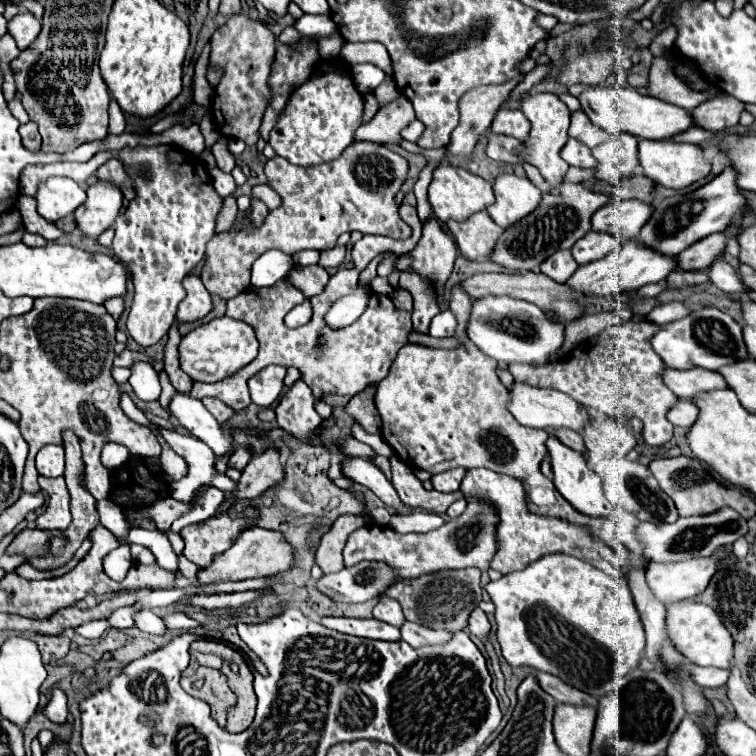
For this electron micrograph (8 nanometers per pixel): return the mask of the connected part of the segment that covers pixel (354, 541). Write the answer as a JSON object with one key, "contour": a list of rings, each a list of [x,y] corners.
{"contour":[[[474,497],[469,498],[462,517],[448,519],[440,529],[422,533],[422,535],[418,535],[418,533],[402,535],[388,525],[368,521],[364,527],[360,527],[348,535],[346,547],[342,551],[344,567],[352,567],[360,561],[384,561],[386,565],[390,565],[394,569],[396,583],[410,581],[420,575],[436,573],[436,571],[444,571],[444,569],[478,567],[482,571],[488,571],[488,565],[500,545],[498,533],[496,533],[498,521],[500,519],[494,508]]]}

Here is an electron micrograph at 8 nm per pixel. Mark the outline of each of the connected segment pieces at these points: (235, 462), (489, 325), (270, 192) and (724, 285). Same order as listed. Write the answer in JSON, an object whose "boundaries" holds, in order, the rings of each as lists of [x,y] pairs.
{"boundaries":[[[[236,449],[234,451],[234,455],[228,459],[228,467],[234,467],[234,469],[238,469],[238,471],[244,471],[244,467],[248,465],[248,461],[250,461],[250,455],[248,455],[248,451],[244,451],[244,449]]],[[[486,295],[474,299],[468,325],[466,325],[468,339],[488,357],[494,361],[520,361],[532,365],[546,365],[550,363],[552,355],[564,343],[564,327],[546,319],[544,311],[534,303],[514,299],[508,295]]],[[[266,183],[266,185],[256,185],[256,187],[252,187],[252,195],[258,197],[258,199],[262,199],[262,201],[268,205],[268,209],[276,209],[276,207],[282,205],[280,195],[278,195],[268,183]]],[[[724,253],[718,255],[718,257],[712,261],[712,265],[710,265],[710,269],[708,269],[708,275],[710,275],[710,281],[712,281],[718,289],[722,289],[724,293],[728,293],[728,295],[744,295],[744,289],[746,289],[746,287],[742,285],[742,281],[740,281],[736,269],[726,263]]]]}

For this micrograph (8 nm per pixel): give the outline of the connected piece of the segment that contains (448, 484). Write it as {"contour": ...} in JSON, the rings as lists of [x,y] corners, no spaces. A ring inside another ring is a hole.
{"contour":[[[448,469],[444,473],[438,473],[432,477],[432,485],[436,491],[440,493],[452,493],[452,491],[458,491],[460,489],[460,483],[462,483],[462,477],[464,477],[466,469]]]}

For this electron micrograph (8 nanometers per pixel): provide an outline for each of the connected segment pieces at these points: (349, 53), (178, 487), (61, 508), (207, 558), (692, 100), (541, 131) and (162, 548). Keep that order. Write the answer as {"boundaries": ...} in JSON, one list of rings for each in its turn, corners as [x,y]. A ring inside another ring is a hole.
{"boundaries":[[[[346,43],[340,57],[344,57],[350,67],[358,63],[372,63],[380,67],[386,75],[392,75],[392,61],[382,43]]],[[[160,429],[160,433],[164,435],[164,439],[168,439],[168,445],[180,455],[184,457],[186,465],[188,465],[188,473],[184,479],[176,481],[170,485],[170,495],[174,495],[174,499],[188,503],[194,497],[194,491],[198,491],[204,483],[216,489],[222,489],[226,493],[234,491],[236,483],[232,479],[228,479],[224,473],[216,471],[216,459],[212,455],[212,451],[208,451],[206,443],[200,443],[200,439],[192,437],[192,435],[180,435],[176,431],[170,429]]],[[[40,477],[38,483],[42,491],[48,493],[50,497],[46,511],[36,519],[38,527],[40,529],[66,529],[72,521],[72,515],[70,515],[70,495],[66,491],[64,477],[60,479]]],[[[248,509],[246,517],[240,519],[232,519],[224,513],[204,523],[184,527],[180,533],[185,543],[184,556],[198,567],[206,567],[220,551],[226,551],[236,541],[236,535],[242,533],[240,523],[248,519],[256,519],[256,509]]],[[[654,57],[650,67],[650,95],[652,97],[678,105],[686,111],[692,111],[698,103],[710,99],[714,93],[716,93],[714,89],[708,89],[702,93],[692,91],[672,73],[672,67],[664,57]]],[[[538,93],[532,97],[522,99],[522,113],[526,115],[526,119],[530,121],[530,135],[528,139],[522,143],[520,149],[516,149],[514,153],[524,161],[530,163],[534,167],[540,169],[542,177],[546,179],[546,183],[550,187],[556,187],[562,183],[564,173],[568,171],[568,165],[560,159],[560,149],[566,145],[568,141],[568,127],[570,127],[570,111],[568,107],[554,95],[554,93]]],[[[132,527],[128,531],[126,537],[118,537],[118,543],[120,545],[130,545],[130,543],[136,543],[136,545],[142,545],[146,549],[150,549],[156,557],[156,563],[172,573],[178,571],[178,555],[174,553],[168,537],[164,537],[164,533],[160,533],[158,529],[142,529],[142,527]]]]}

